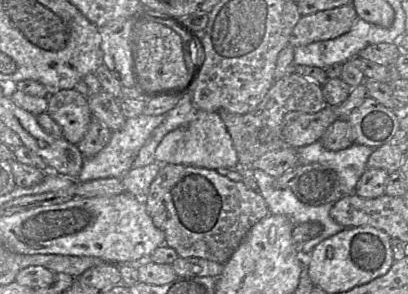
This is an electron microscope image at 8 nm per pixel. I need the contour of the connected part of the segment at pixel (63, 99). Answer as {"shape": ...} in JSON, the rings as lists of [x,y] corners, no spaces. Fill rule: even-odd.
{"shape":[[[74,89],[52,91],[46,113],[61,127],[63,138],[77,145],[93,119],[87,98]]]}

